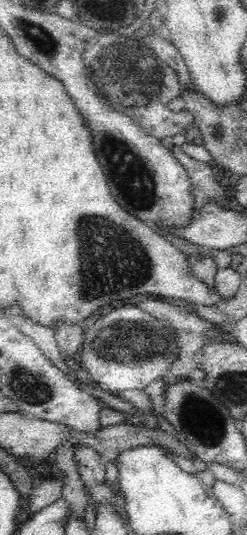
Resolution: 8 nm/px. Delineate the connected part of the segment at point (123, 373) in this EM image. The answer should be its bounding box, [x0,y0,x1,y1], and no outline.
[79,302,180,391]

